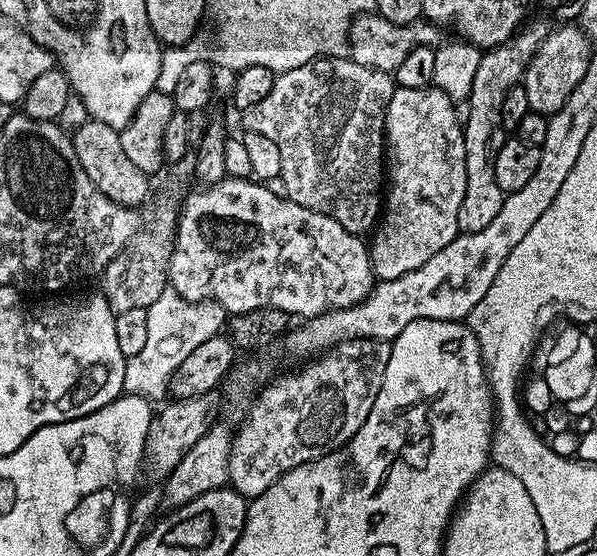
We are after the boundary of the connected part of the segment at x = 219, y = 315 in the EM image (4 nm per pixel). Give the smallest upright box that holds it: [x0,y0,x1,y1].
[124,288,226,404]

